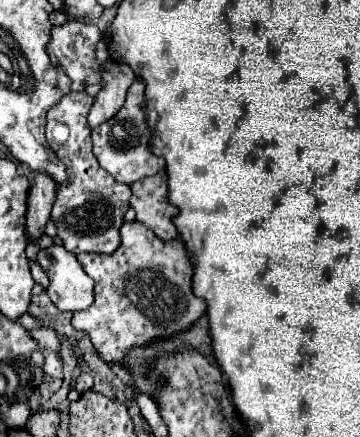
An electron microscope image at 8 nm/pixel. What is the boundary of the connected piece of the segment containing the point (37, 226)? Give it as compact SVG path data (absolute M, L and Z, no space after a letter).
M46 174L34 176L34 186L28 196L28 214L26 214L26 232L32 240L38 240L44 234L46 222L50 220L50 210L56 200L56 184Z

